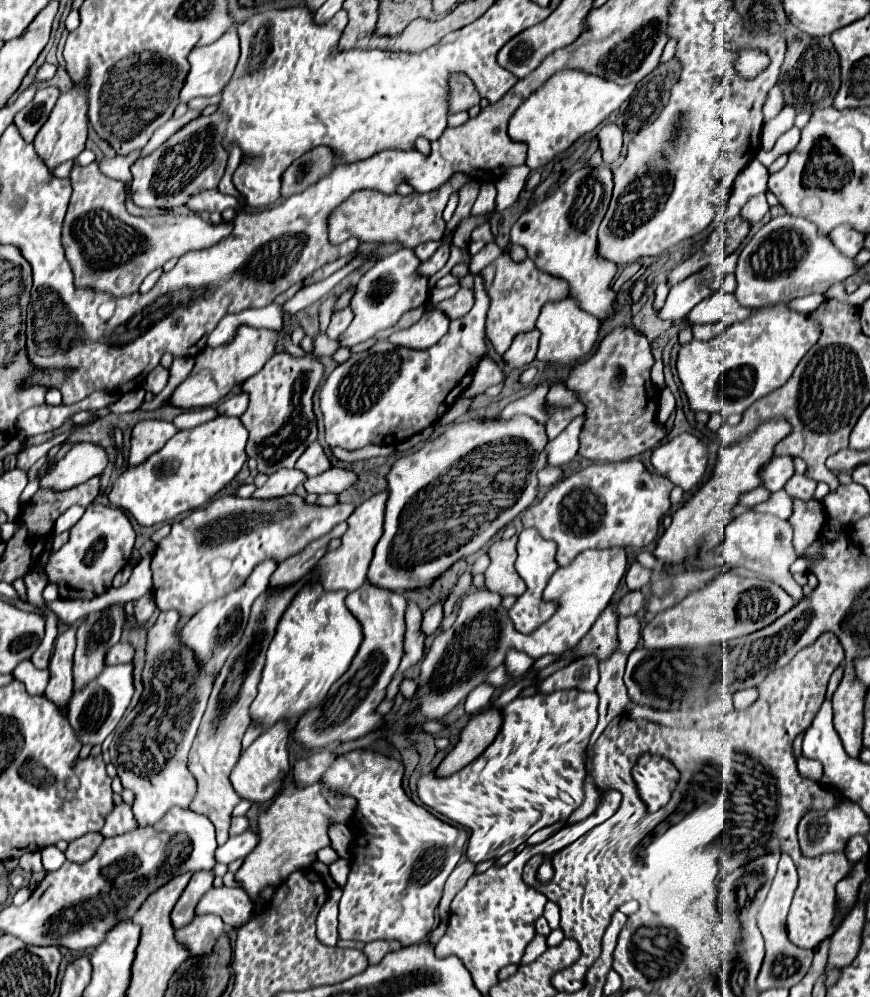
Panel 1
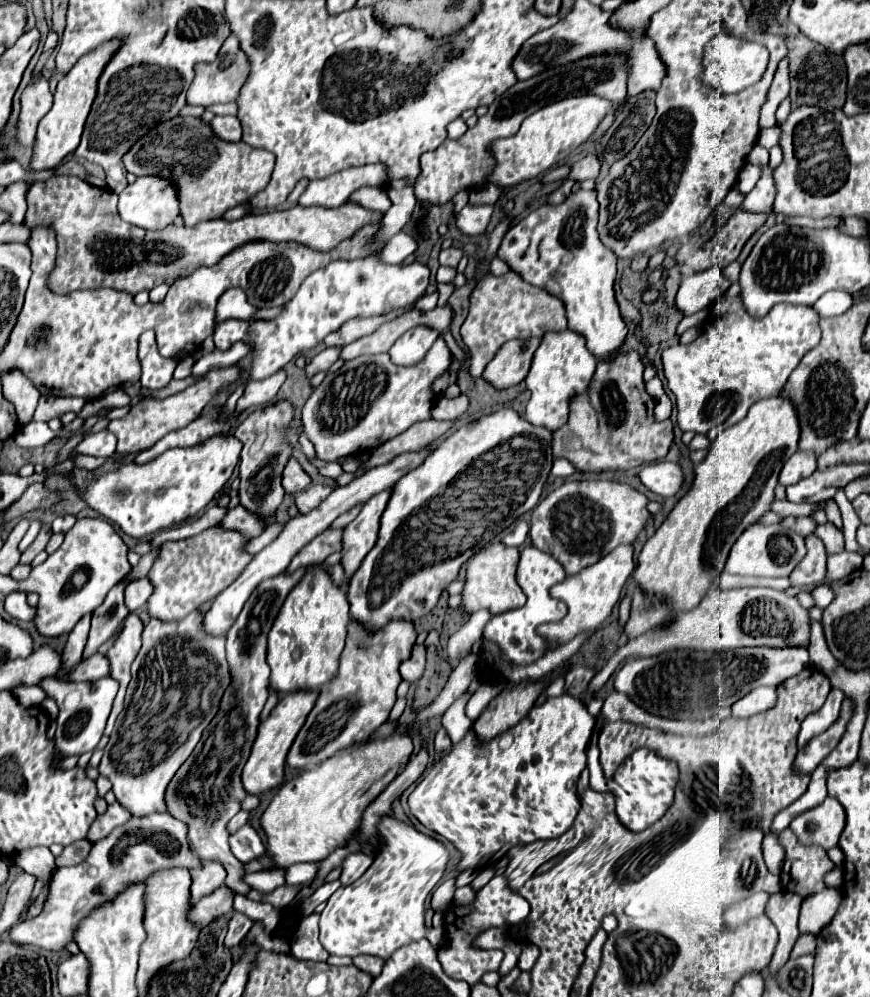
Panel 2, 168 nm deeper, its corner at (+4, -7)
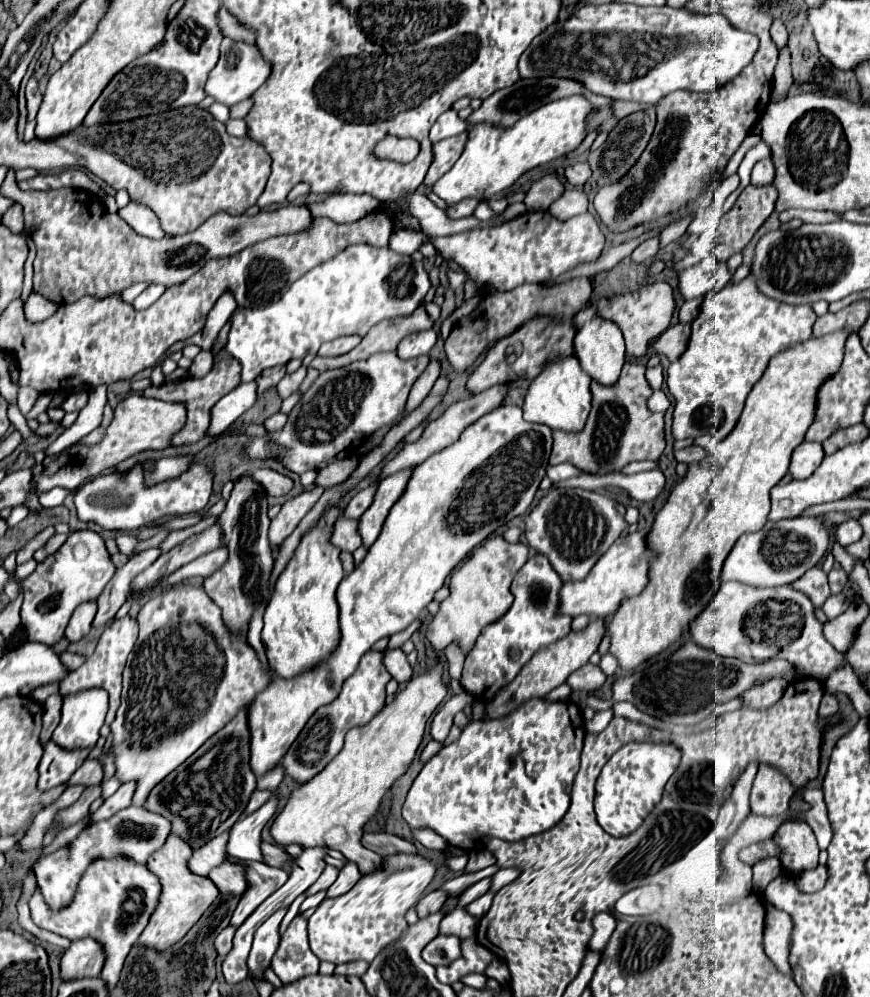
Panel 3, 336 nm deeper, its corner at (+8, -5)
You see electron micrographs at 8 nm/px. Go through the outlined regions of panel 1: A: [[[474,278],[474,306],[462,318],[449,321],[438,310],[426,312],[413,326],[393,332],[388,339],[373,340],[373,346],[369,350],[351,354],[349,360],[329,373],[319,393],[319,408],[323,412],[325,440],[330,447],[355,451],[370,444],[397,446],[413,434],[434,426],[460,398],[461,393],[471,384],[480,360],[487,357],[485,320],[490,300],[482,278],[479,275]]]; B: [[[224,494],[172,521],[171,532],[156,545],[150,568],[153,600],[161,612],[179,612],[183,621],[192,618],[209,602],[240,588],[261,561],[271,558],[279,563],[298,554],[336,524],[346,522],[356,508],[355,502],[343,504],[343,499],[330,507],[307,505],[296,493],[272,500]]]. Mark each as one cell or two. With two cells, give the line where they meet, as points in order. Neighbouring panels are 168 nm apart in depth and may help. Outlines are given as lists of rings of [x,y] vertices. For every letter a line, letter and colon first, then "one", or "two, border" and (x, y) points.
A: two, border (450, 321), (446, 331), (434, 344), (425, 349), (411, 349), (387, 340)
B: one

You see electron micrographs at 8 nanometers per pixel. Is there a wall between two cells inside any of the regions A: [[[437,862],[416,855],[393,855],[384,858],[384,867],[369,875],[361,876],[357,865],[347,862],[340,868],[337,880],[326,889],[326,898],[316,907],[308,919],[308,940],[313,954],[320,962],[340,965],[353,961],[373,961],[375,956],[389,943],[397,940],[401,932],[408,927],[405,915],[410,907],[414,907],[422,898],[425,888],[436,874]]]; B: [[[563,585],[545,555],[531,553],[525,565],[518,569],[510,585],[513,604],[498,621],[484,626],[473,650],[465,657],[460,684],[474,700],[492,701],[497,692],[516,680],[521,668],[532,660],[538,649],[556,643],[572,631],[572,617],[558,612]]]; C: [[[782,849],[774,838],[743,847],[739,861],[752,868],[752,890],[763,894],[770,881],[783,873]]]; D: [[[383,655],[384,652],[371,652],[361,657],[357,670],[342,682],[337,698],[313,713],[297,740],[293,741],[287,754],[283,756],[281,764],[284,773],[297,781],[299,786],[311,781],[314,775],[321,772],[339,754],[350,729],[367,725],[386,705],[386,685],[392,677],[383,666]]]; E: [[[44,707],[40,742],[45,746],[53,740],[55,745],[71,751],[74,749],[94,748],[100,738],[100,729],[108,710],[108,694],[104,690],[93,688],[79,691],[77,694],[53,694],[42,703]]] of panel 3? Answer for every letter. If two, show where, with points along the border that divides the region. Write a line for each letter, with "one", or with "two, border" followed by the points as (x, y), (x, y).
A: two, border (361, 876), (343, 894), (326, 898)
B: one
C: two, border (780, 859), (772, 857), (759, 860), (752, 868)
D: one
E: two, border (63, 695), (60, 720), (53, 730), (52, 739)

